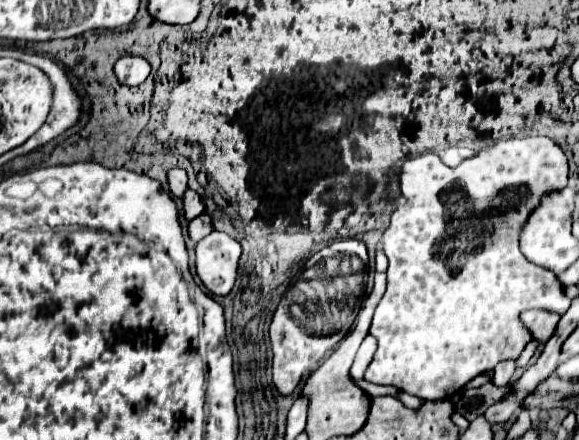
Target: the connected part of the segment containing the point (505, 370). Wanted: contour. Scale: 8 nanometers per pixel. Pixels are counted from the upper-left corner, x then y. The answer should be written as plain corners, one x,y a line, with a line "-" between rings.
505,361
497,364
494,369
494,376
492,382
496,386
504,386
509,383
514,371
515,363
513,361

